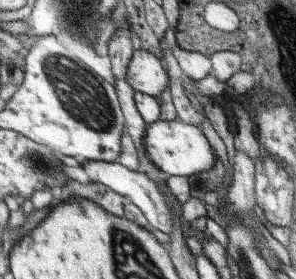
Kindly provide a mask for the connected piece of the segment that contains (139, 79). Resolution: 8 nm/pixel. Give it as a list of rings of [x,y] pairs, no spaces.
[[[138,49],[128,69],[128,82],[136,92],[157,97],[167,86],[167,74],[155,54]]]

